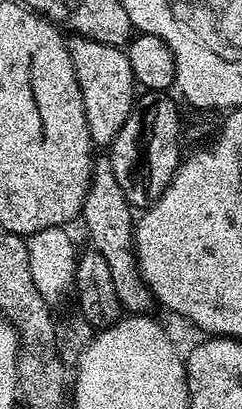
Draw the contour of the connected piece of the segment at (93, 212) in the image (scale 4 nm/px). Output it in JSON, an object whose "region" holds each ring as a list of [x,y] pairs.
{"region":[[[99,157],[95,160],[95,167],[91,170],[91,180],[87,196],[83,202],[81,220],[87,226],[87,231],[91,234],[90,246],[105,261],[109,261],[109,270],[113,276],[113,285],[117,289],[117,297],[121,301],[124,312],[127,313],[147,313],[151,310],[153,296],[145,285],[145,281],[140,277],[137,270],[137,260],[135,258],[135,224],[136,216],[133,208],[121,193],[121,184],[113,174],[113,165],[110,158]]]}

